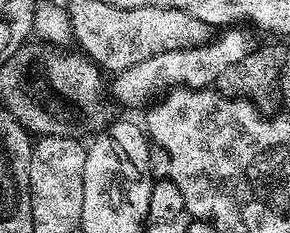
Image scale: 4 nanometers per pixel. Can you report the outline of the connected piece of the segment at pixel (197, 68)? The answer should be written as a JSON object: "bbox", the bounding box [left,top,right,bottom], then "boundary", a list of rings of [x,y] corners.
{"bbox":[112,25,256,107],"boundary":[[[242,25],[227,26],[225,30],[218,33],[220,35],[216,36],[215,39],[213,36],[209,41],[201,43],[198,47],[185,47],[184,49],[172,49],[168,53],[156,53],[156,57],[148,57],[128,69],[117,72],[112,79],[113,98],[119,104],[127,103],[128,106],[134,107],[137,103],[143,102],[142,104],[145,104],[147,102],[146,95],[152,94],[153,91],[159,90],[158,92],[161,92],[163,89],[170,89],[175,85],[179,87],[210,87],[213,84],[213,79],[221,80],[232,65],[243,60],[244,57],[248,56],[248,53],[252,53],[256,48],[253,35],[255,32],[253,30],[250,30],[251,32],[245,31],[245,29],[250,30]]]}

